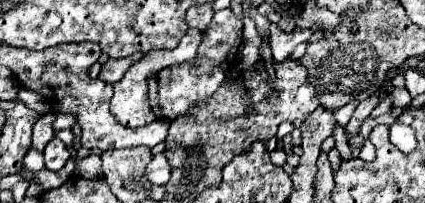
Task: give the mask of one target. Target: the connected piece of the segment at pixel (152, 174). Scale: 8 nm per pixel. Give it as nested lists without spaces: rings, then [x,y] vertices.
[[[163,152],[157,154],[157,156],[153,156],[153,160],[151,160],[151,162],[147,164],[147,168],[145,168],[145,176],[147,176],[147,180],[149,180],[151,184],[155,184],[155,186],[167,184],[169,176],[171,176],[171,166],[167,164],[167,158],[165,158]]]

